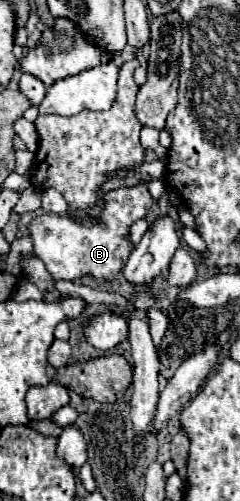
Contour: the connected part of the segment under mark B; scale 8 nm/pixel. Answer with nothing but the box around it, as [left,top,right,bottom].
[30,182,154,282]

